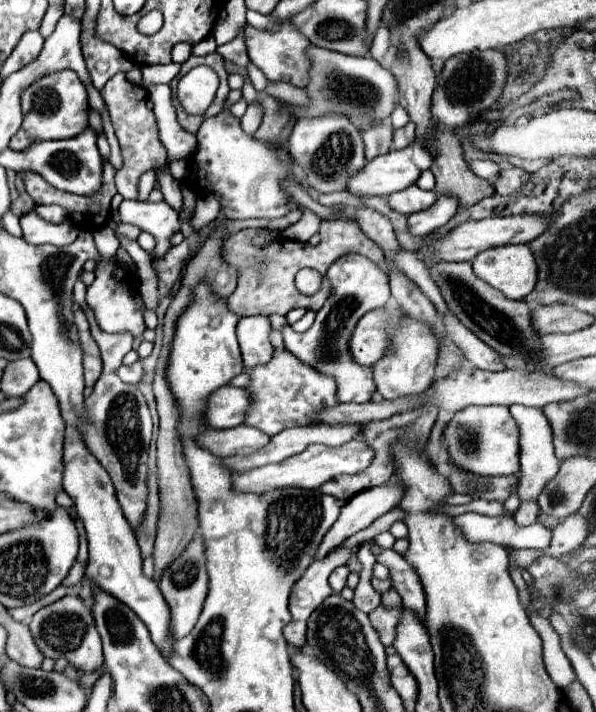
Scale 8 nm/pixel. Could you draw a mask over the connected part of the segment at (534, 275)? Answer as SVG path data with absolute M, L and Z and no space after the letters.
M504 245L504 247L492 247L476 255L472 261L472 267L476 269L476 275L484 279L494 289L502 291L508 299L524 299L538 281L538 265L532 249L528 245Z

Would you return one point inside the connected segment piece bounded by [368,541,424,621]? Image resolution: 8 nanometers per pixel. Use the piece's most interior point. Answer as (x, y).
(404, 580)

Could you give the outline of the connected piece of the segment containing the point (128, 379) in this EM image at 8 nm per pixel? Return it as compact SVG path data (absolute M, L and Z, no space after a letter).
M136 361L136 363L130 365L130 367L124 367L124 365L122 365L116 373L118 373L120 379L124 379L124 383L138 383L140 377L142 377L142 365L140 365L140 361Z

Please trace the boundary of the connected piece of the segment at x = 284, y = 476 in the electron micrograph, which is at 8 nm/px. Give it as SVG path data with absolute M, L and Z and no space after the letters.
M354 439L348 441L340 447L324 447L324 445L316 445L316 447L308 447L306 451L284 459L282 463L274 463L274 465L264 465L252 471L246 471L242 475L236 477L236 489L238 491L268 491L270 487L304 487L304 489L318 489L322 487L326 481L334 479L336 475L354 475L364 471L370 463L374 461L374 449L362 441L362 439Z

